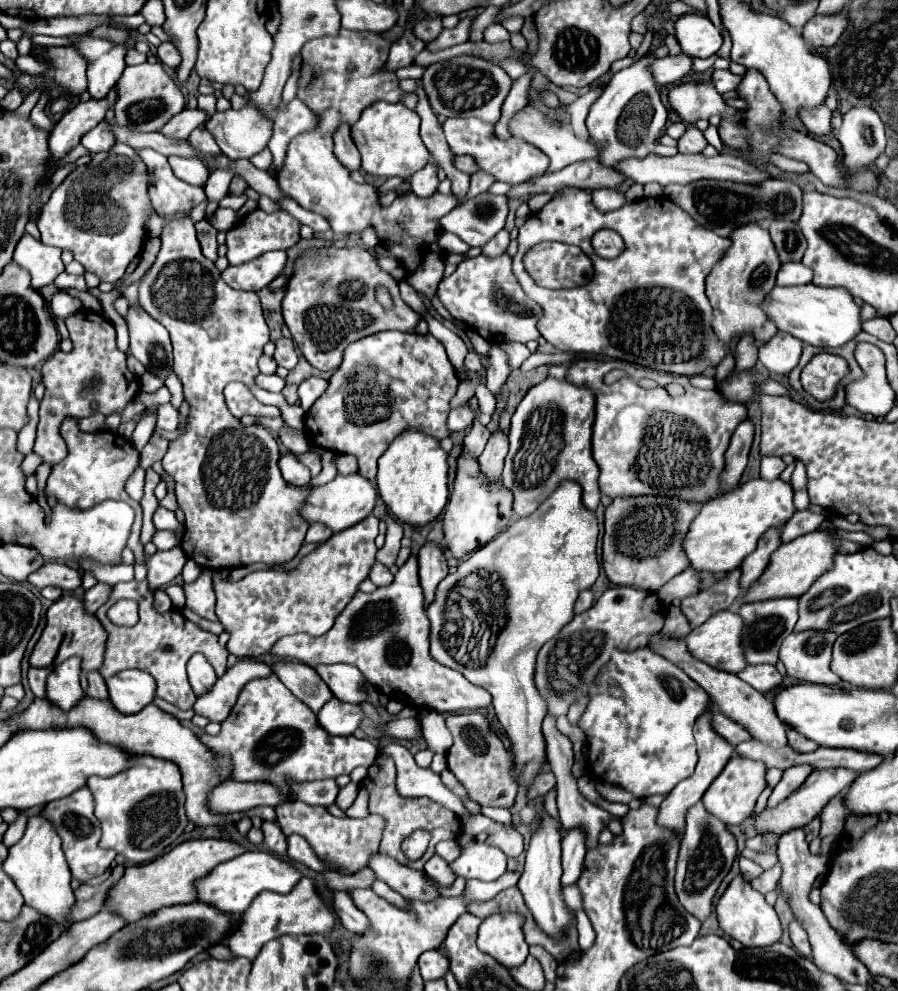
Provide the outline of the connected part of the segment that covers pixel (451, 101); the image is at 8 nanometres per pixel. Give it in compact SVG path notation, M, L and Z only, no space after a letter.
M456 56L446 62L430 64L424 72L422 86L430 100L434 114L444 118L450 116L478 116L486 122L496 124L500 120L500 108L510 92L512 80L510 76L496 64L486 64L476 56Z

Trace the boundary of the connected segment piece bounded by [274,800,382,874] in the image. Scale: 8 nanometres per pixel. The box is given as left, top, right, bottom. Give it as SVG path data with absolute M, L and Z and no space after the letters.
M300 800L284 802L284 804L276 806L274 810L276 810L276 822L280 824L280 828L286 836L290 836L290 834L304 836L310 842L310 846L314 848L314 852L318 854L318 858L326 860L328 864L334 864L342 874L362 870L366 866L366 860L370 858L370 852L374 852L374 848L380 846L380 838L382 838L382 834L380 834L382 818L380 816L370 814L362 820L336 818L324 806L308 806Z

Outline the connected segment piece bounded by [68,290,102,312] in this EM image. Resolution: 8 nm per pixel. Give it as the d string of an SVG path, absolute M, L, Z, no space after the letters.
M68 290L68 294L70 294L70 296L78 296L78 298L82 300L82 304L84 304L84 308L86 308L86 310L92 310L92 312L100 312L100 310L102 310L102 304L100 304L100 300L98 300L98 298L94 298L94 296L90 296L88 292Z

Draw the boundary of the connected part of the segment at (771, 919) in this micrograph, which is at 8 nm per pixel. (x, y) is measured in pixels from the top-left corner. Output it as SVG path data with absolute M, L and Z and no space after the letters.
M736 876L728 890L724 892L724 896L720 898L718 906L716 906L716 914L718 914L718 922L720 928L734 940L742 942L742 946L746 948L760 948L760 946L772 946L776 942L780 942L782 938L782 926L780 926L780 918L774 912L774 908L770 904L766 904L764 894L760 894L758 890L754 890L750 884L746 884L740 876Z

